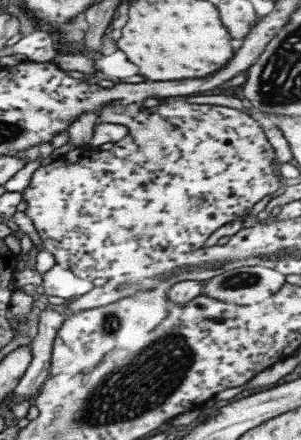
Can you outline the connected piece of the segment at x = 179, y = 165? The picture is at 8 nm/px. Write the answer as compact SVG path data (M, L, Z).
M116 102L104 104L103 109L99 114L98 121L100 123L122 124L127 126L128 134L109 150L88 152L88 156L80 157L74 163L66 158L58 158L52 160L46 166L38 167L30 178L30 184L21 196L26 202L26 210L24 214L31 218L40 239L42 239L44 250L54 256L56 264L66 264L72 274L83 279L93 281L95 278L114 278L120 274L128 274L132 270L136 270L138 266L148 266L152 262L160 262L160 260L174 260L178 254L182 252L192 252L198 248L205 247L205 242L210 235L220 227L232 222L250 210L264 196L272 194L278 190L282 184L278 181L278 177L274 172L272 160L276 158L274 149L262 127L259 123L238 109L229 108L226 106L210 105L210 104L191 104L188 102L166 102L162 106L154 106L154 108L143 107L143 102L134 102L122 106Z

